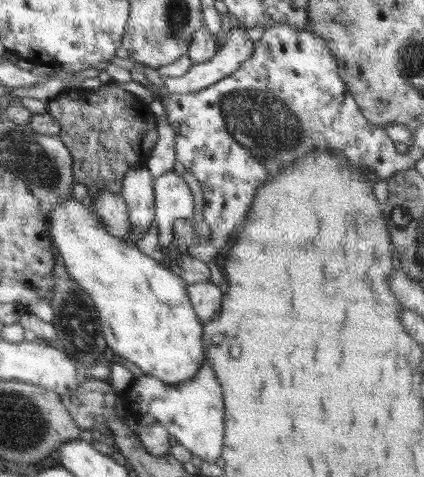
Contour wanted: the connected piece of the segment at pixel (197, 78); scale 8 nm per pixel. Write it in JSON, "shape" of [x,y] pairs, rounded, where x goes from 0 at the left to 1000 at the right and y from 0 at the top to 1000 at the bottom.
{"shape":[[[547,57],[533,73],[524,99],[500,122],[474,130],[455,132],[434,159],[384,161],[387,180],[401,195],[462,193],[542,159],[559,143],[585,126],[599,109],[601,88],[580,78],[575,57]]]}

